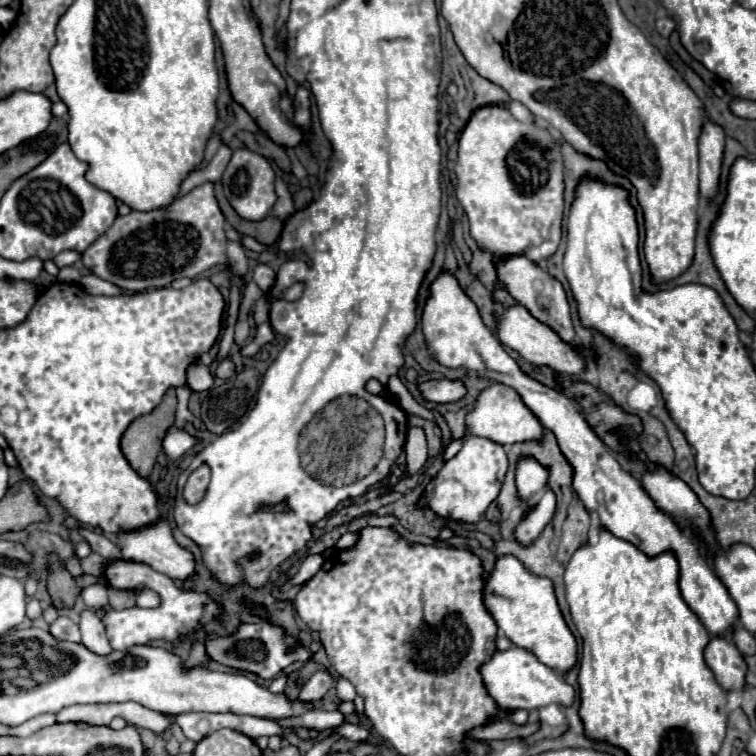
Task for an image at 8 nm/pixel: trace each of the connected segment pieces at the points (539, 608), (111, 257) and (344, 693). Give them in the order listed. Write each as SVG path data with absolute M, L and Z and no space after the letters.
M501 556L487 578L485 604L507 638L515 646L531 650L545 666L567 674L577 664L577 640L563 620L549 578L531 574L515 556Z
M205 182L167 208L119 216L115 224L85 250L81 256L83 266L123 290L165 288L177 278L197 278L211 266L229 262L223 224L225 218L215 200L213 182Z
M341 678L337 682L337 696L339 696L339 700L355 700L357 692L355 692L355 688L353 688L353 684L349 680Z

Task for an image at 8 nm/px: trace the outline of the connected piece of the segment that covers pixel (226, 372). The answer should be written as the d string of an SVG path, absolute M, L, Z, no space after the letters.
M229 358L221 360L215 374L217 374L217 378L221 378L221 380L229 380L231 376L235 376L235 364L233 364Z

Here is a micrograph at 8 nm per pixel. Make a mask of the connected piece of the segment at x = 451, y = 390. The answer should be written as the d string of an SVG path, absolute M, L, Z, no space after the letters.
M429 380L419 386L421 394L431 402L457 402L467 394L463 380Z

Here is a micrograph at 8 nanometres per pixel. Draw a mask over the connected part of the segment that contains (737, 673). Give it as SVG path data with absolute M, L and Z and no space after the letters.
M721 636L711 638L705 650L705 660L723 690L729 692L745 688L747 664L743 660L743 654L731 640L725 640Z

